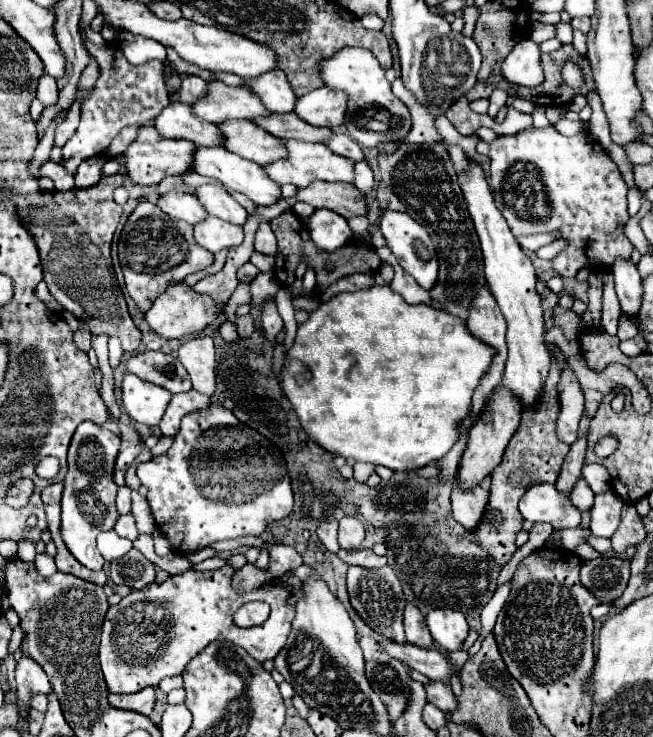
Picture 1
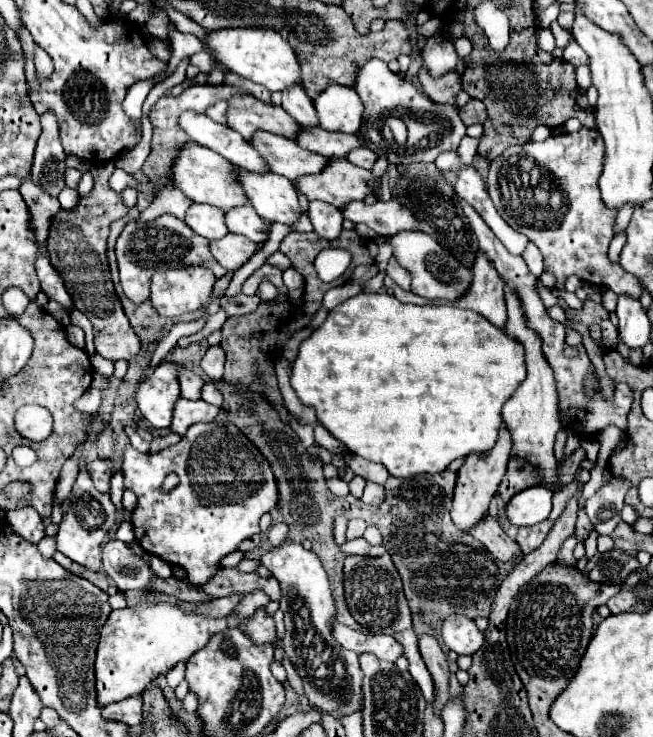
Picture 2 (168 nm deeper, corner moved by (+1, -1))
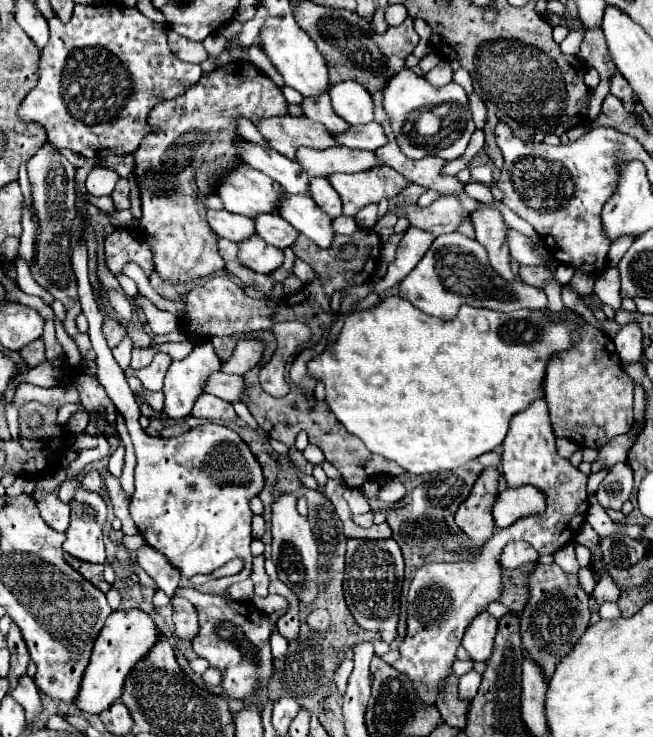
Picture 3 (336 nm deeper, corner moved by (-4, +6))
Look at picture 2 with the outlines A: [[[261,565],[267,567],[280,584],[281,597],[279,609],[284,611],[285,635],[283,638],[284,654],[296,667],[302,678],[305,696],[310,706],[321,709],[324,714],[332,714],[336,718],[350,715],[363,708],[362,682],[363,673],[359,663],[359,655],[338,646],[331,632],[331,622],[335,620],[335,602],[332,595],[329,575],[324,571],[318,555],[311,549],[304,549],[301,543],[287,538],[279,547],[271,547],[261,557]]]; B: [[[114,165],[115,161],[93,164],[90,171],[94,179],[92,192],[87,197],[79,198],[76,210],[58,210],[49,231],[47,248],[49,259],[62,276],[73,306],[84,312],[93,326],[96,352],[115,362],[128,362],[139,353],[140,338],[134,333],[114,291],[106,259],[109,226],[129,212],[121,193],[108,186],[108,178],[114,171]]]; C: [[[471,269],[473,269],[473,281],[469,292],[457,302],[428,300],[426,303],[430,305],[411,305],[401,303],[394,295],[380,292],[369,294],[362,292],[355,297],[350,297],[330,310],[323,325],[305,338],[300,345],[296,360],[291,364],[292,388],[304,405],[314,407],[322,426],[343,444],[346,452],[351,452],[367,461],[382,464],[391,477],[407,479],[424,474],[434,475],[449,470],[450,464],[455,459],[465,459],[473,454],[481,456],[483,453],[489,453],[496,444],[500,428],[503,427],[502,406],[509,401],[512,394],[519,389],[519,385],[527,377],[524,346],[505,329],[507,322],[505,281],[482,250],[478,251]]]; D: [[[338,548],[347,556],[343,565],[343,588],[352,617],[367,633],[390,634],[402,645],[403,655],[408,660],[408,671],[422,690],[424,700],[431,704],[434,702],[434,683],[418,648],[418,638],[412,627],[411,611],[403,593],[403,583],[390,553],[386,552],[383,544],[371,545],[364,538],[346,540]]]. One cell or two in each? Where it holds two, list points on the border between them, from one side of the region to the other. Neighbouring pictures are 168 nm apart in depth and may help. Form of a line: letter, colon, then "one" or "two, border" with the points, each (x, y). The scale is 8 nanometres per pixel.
A: one
B: one
C: two, border (430, 305), (451, 303), (458, 307), (468, 308), (481, 314), (496, 326), (504, 328)
D: two, border (385, 552), (377, 556), (346, 555)

